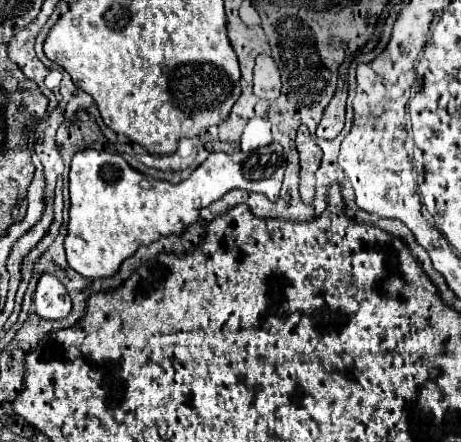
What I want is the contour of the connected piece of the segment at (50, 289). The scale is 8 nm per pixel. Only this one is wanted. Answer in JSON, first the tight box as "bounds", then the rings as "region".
{"bounds":[32,274,72,320],"region":[[[52,274],[40,276],[32,302],[34,302],[34,312],[46,320],[66,318],[72,308],[72,302],[64,284]]]}

